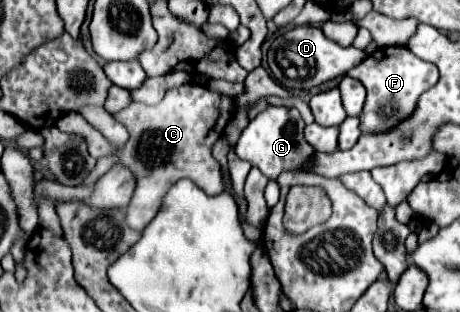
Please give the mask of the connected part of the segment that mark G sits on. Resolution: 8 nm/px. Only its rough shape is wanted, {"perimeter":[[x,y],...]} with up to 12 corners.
{"perimeter":[[270,105],[240,133],[238,157],[268,179],[314,149],[298,109]]}

